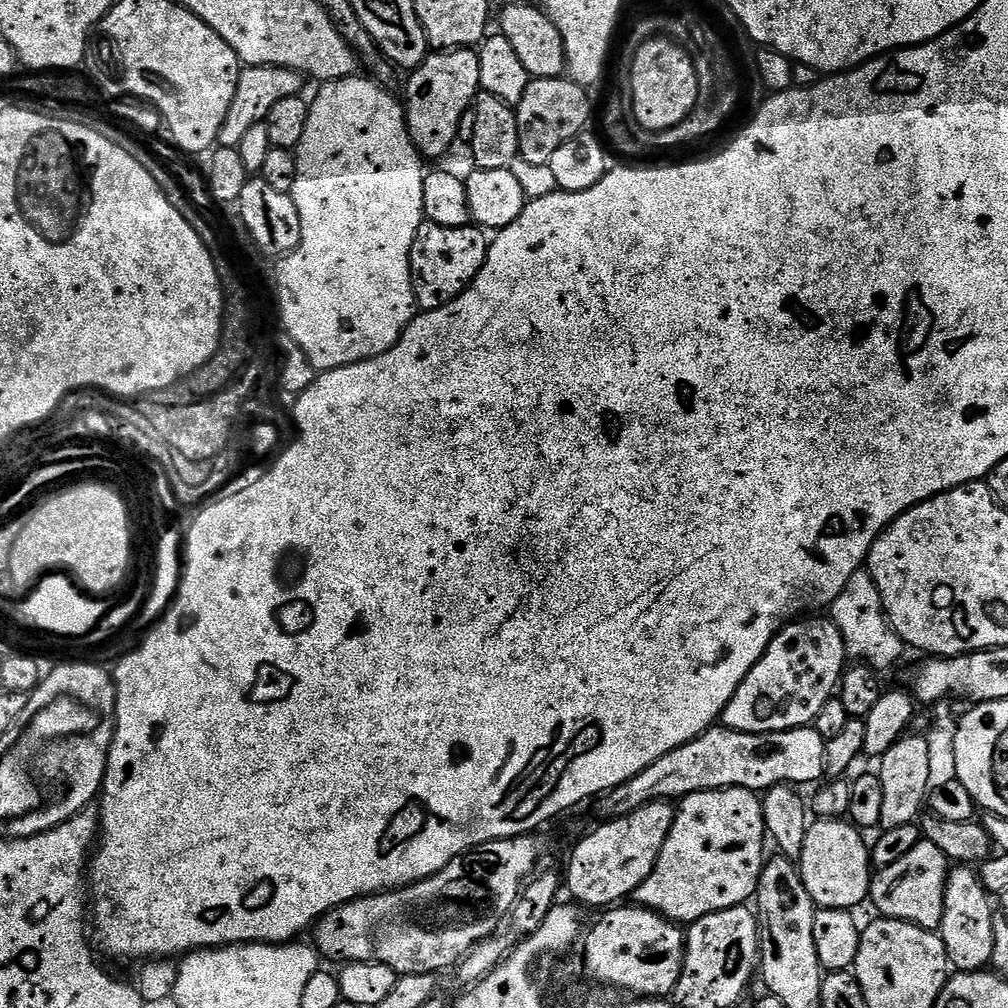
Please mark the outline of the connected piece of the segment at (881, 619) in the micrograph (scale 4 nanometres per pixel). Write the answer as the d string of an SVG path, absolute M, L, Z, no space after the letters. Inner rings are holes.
M858 571L850 578L850 582L846 582L842 594L838 594L836 601L830 605L830 619L838 626L849 657L853 661L856 659L856 662L863 662L869 669L888 668L898 663L900 655L906 652L904 641L892 629L892 623L884 613L882 594L871 571Z

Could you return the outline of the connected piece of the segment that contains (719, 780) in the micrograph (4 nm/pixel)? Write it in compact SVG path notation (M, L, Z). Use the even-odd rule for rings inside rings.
M713 726L696 740L670 750L670 754L658 758L658 762L646 766L646 770L642 770L622 786L612 789L599 801L599 804L601 803L600 812L608 820L617 820L619 816L630 814L634 810L646 806L652 800L676 802L695 792L709 792L715 788L748 788L750 791L760 794L769 788L779 788L784 785L801 786L800 784L812 783L815 785L817 782L823 781L826 776L824 771L826 766L825 743L822 734L818 734L815 726L791 728L785 732L734 732L731 728Z

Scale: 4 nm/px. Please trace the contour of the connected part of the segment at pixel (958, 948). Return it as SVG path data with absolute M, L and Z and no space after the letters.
M972 866L953 867L944 891L944 917L938 935L944 939L948 963L956 972L979 972L991 965L994 954L993 911L993 897L984 889L979 871Z

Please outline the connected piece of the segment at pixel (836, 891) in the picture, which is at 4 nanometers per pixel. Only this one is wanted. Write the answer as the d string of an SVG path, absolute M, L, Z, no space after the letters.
M817 819L815 822L809 823L806 842L802 846L802 854L798 861L798 867L802 882L806 886L810 898L815 902L817 909L846 908L856 910L856 907L863 900L865 903L869 899L874 869L870 855L870 844L869 841L864 841L864 836L865 833L847 819Z

